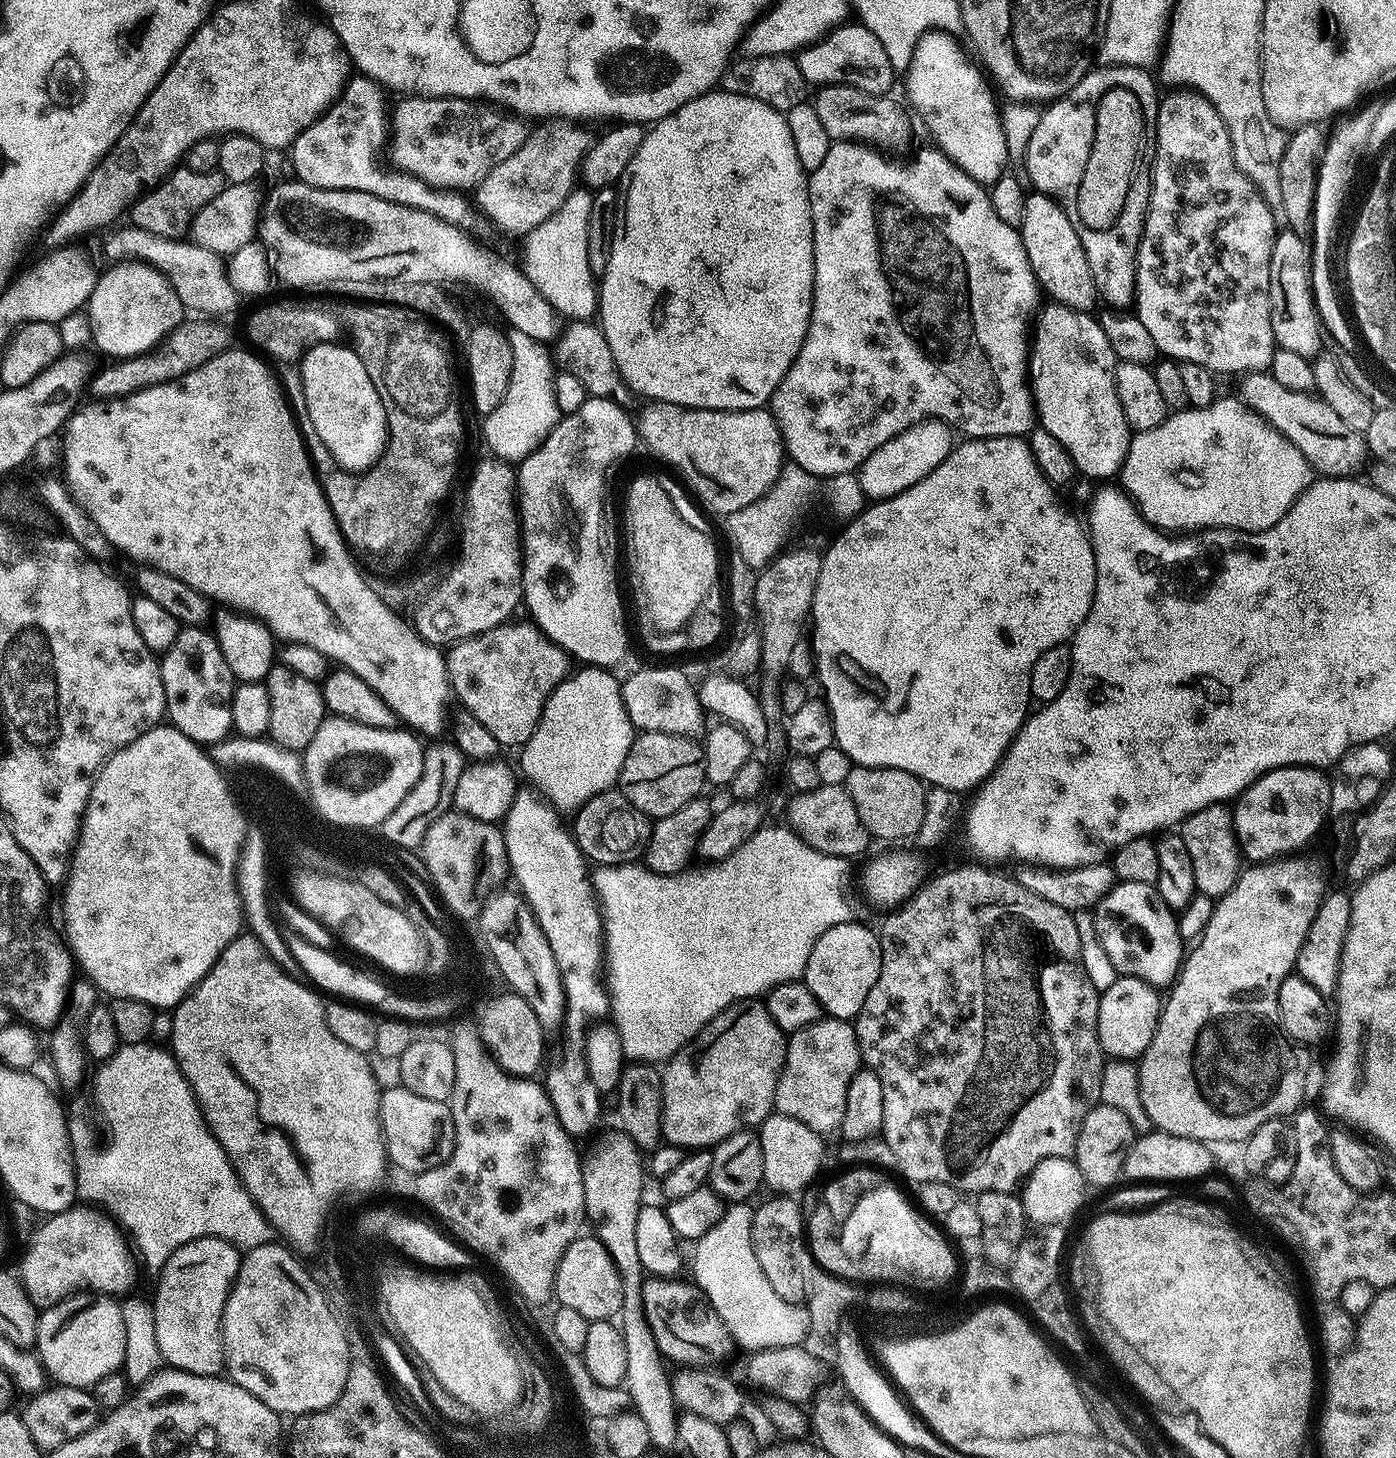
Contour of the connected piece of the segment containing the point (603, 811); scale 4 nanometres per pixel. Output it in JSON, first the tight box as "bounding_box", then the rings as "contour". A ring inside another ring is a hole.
{"bounding_box":[570,790,653,865],"contour":[[[618,790],[603,792],[590,798],[580,808],[575,809],[574,816],[576,821],[571,821],[570,831],[575,836],[580,851],[593,865],[630,864],[643,857],[652,833],[653,821]]]}

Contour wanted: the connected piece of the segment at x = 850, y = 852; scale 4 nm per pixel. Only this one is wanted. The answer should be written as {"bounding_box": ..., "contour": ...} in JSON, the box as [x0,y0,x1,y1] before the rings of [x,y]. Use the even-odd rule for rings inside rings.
{"bounding_box":[788,784,870,856],"contour":[[[821,784],[818,790],[802,792],[791,797],[788,804],[788,820],[793,832],[797,832],[814,850],[827,856],[860,856],[868,848],[870,837],[855,800],[845,785],[826,786]]]}

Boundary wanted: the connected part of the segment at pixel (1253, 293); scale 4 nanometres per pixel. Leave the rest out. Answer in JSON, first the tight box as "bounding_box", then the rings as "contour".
{"bounding_box":[1134,90,1278,374],"contour":[[[1176,90],[1173,96],[1165,95],[1160,101],[1158,118],[1154,135],[1156,135],[1156,153],[1150,156],[1152,161],[1152,189],[1148,213],[1144,219],[1144,229],[1140,235],[1140,245],[1136,255],[1136,290],[1134,311],[1136,317],[1146,326],[1150,338],[1154,338],[1157,353],[1163,354],[1169,360],[1186,364],[1206,366],[1214,374],[1220,372],[1262,372],[1272,367],[1272,356],[1276,353],[1277,342],[1274,330],[1270,326],[1270,254],[1274,248],[1274,238],[1278,231],[1278,221],[1270,214],[1270,206],[1256,189],[1256,184],[1242,174],[1236,165],[1236,151],[1232,148],[1230,134],[1218,114],[1218,110],[1205,96],[1195,90]]]}

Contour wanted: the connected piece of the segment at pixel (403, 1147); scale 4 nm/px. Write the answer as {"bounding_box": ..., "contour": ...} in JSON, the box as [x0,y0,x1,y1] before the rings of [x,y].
{"bounding_box":[380,1087,456,1174],"contour":[[[385,1087],[380,1093],[380,1129],[389,1161],[407,1174],[445,1164],[456,1145],[451,1107],[443,1100],[422,1098],[422,1094],[414,1094],[409,1088],[395,1087]]]}

